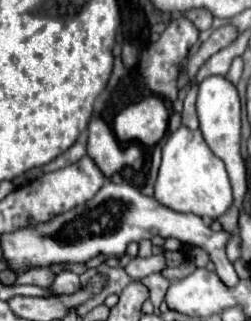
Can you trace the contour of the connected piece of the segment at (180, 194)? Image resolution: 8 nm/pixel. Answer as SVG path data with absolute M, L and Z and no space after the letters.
M179 127L163 143L163 159L155 183L155 199L179 213L193 213L207 221L219 219L233 205L233 191L225 163L209 149L201 131Z

